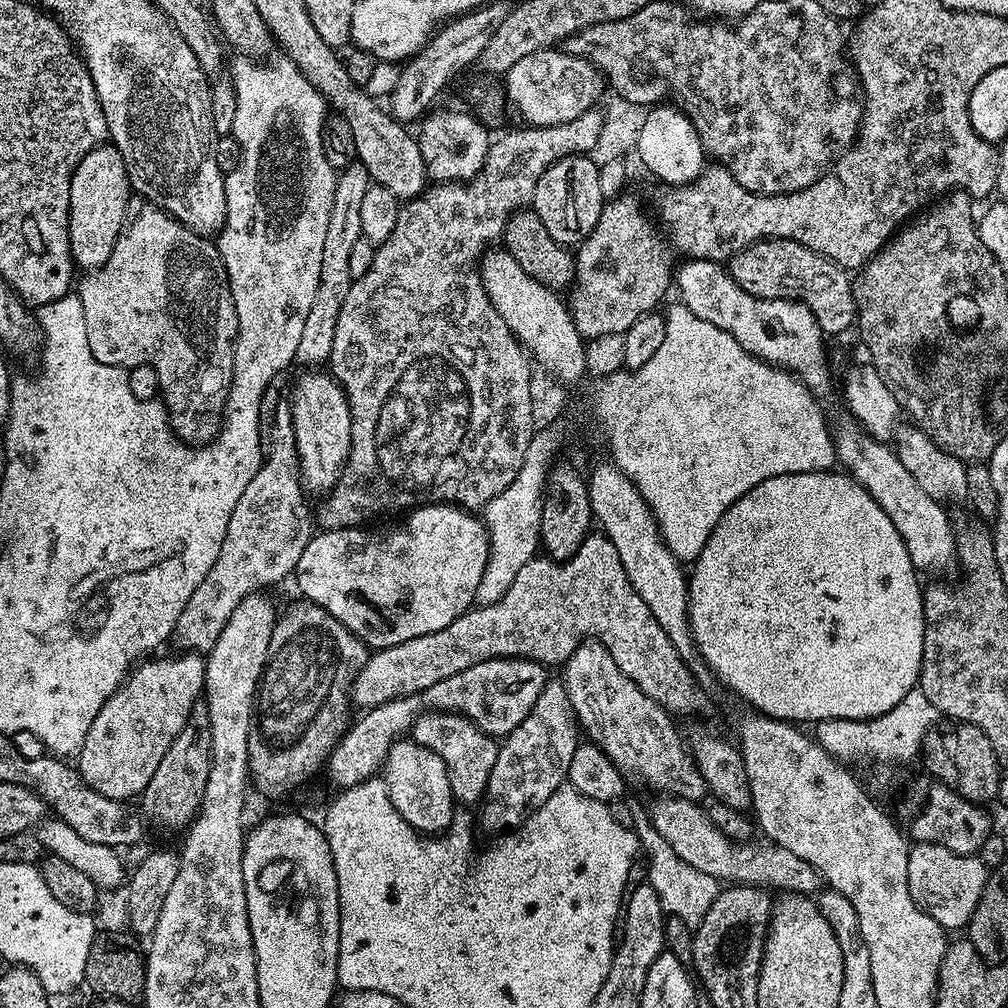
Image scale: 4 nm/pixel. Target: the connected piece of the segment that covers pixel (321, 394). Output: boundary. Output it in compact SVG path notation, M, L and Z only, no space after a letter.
M308 370L304 377L296 384L296 389L293 390L292 396L290 392L290 403L292 406L292 421L294 422L294 442L298 446L298 458L300 459L300 480L304 484L305 493L311 494L312 492L317 498L323 497L325 494L331 492L334 485L336 485L336 480L340 476L340 471L344 469L344 463L348 461L348 451L352 445L352 411L348 405L348 399L344 393L344 387L339 384L335 376L329 374L327 371L320 372L324 370Z

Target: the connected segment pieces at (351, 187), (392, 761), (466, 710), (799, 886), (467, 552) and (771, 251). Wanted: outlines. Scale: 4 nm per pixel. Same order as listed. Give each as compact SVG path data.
M353 161L337 175L334 203L331 207L329 225L322 246L322 270L318 278L318 290L314 290L314 302L310 314L306 314L306 326L302 326L302 338L298 342L295 363L304 366L320 366L327 361L333 350L334 331L338 318L344 311L346 296L354 277L350 274L351 248L361 234L363 195L372 185L369 172L360 161Z
M413 740L396 741L388 751L380 774L395 812L408 825L428 836L447 831L456 815L456 801L450 790L449 772L445 763L429 748Z
M496 658L474 664L458 672L460 709L456 714L474 721L488 736L506 737L532 710L548 681L546 672L545 665L528 658Z
M660 794L655 798L657 800L653 802L652 812L650 811L652 828L658 834L662 834L662 838L666 838L666 842L670 842L674 854L678 854L678 858L682 858L682 862L690 862L690 866L694 866L694 870L702 870L702 874L710 874L715 880L727 882L732 886L759 886L765 890L780 888L776 890L801 894L816 894L821 891L822 877L820 871L814 866L810 866L810 862L798 858L798 854L790 854L790 850L780 848L771 842L756 844L757 842L741 842L726 838L714 826L714 822L710 822L707 811L703 807L700 809L701 805L697 801L683 800L667 794Z
M422 504L411 509L404 519L396 526L380 530L366 530L362 526L325 529L313 535L294 573L305 599L322 606L374 650L442 630L470 610L489 556L485 523L459 505Z
M755 240L741 252L734 253L726 267L734 282L738 282L746 294L754 294L754 298L799 300L804 296L804 292L800 292L800 268L832 268L833 264L832 260L793 240Z

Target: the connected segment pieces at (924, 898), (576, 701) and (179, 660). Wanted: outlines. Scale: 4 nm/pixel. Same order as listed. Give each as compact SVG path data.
M916 842L908 849L908 885L910 894L918 907L930 914L934 922L938 922L946 930L952 928L963 929L972 924L972 915L982 898L982 890L986 886L989 869L985 868L979 855L959 856L956 852L951 852L949 848L943 848L940 844L931 842Z
M592 637L575 648L563 672L562 678L576 719L583 727L586 726L598 746L604 743L604 736L600 736L600 720L644 720L644 700L649 696L619 669L606 646Z
M187 649L185 652L179 653L180 656L166 656L164 658L156 658L154 660L145 659L137 663L125 677L120 688L107 699L99 710L98 715L90 724L90 730L87 731L86 740L76 758L76 767L79 770L82 778L87 782L88 786L96 790L96 792L108 796L110 799L130 800L130 797L141 795L144 788L149 784L150 778L154 776L155 770L158 770L158 765L165 757L166 750L170 748L170 743L174 742L174 738L183 730L185 722L188 721L189 715L192 713L193 706L199 703L203 695L204 680L205 680L205 659L192 649Z

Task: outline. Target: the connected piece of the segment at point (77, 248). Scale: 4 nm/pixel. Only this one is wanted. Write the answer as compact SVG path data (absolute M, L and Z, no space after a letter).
M105 142L96 148L91 148L76 164L70 182L70 206L68 207L68 251L72 254L73 265L80 270L93 270L103 266L118 242L119 232L122 230L126 206L130 197L128 171L122 154L115 144Z

